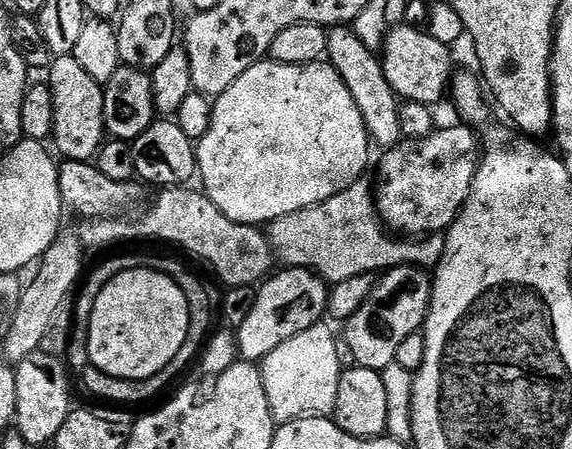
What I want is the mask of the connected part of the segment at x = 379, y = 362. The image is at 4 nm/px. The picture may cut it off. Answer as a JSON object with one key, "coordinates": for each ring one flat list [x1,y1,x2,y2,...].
{"coordinates":[[406,264,384,271,376,279,372,292,369,293,367,300,359,308,359,312,352,314,344,323,343,336,351,344,357,365,382,372,388,371,388,366,392,367,396,363,397,353,403,345,403,340,407,340,407,336,418,333,424,327,425,318,429,315,429,301,432,291,433,284,430,275,420,266]]}

